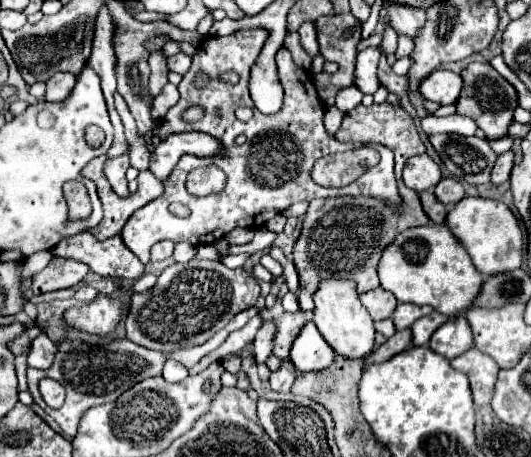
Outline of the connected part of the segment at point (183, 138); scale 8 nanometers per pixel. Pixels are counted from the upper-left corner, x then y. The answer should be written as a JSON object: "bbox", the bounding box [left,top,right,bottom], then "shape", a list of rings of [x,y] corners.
{"bbox":[150,131,224,180],"shape":[[[196,131],[176,133],[156,146],[150,158],[150,170],[156,174],[158,180],[164,180],[164,176],[172,172],[174,164],[180,160],[182,154],[212,158],[222,156],[222,152],[224,152],[222,144],[210,134]]]}

